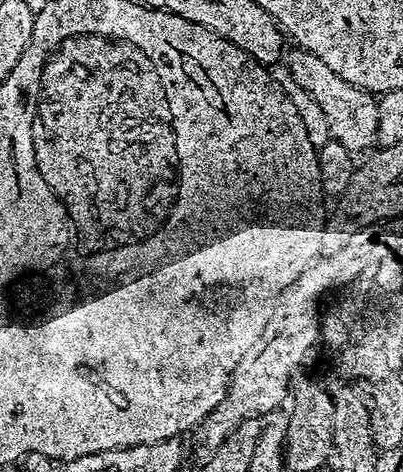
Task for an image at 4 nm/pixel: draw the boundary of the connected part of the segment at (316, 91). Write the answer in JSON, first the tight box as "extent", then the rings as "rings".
{"extent":[285,48,379,152],"rings":[[[291,48],[285,54],[285,67],[293,80],[311,94],[313,100],[324,113],[330,137],[345,144],[352,152],[370,151],[376,145],[379,136],[379,104],[367,91],[341,80],[325,60],[313,56],[313,52]]]}

